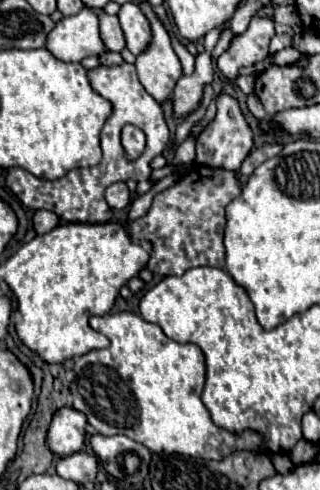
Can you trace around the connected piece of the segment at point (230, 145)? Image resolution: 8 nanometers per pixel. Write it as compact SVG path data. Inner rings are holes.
M225 92L217 94L217 116L197 138L197 158L195 158L195 162L201 164L201 166L235 172L235 170L239 170L241 162L249 154L251 146L253 146L253 132L251 132L249 124L245 122L243 114L241 114L239 102Z

